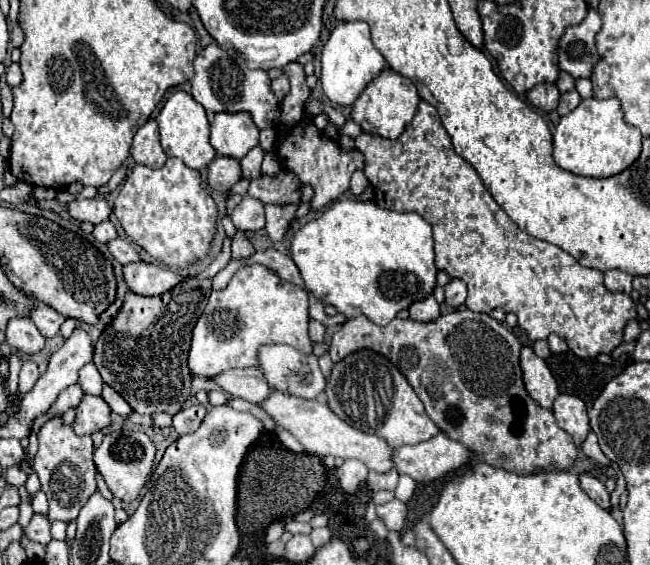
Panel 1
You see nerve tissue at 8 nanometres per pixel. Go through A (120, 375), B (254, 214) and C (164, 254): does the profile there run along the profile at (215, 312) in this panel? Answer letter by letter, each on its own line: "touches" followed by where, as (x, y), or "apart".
A: touches (191, 334)
B: apart
C: apart

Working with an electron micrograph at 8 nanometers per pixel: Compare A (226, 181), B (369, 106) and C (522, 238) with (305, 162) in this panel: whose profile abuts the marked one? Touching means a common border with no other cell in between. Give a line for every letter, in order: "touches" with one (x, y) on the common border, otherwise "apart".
A: apart
B: apart
C: touches (363, 156)

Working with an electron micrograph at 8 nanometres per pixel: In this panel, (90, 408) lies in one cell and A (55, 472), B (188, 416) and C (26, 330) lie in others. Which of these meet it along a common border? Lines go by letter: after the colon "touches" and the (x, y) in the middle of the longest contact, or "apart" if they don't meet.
A: touches (77, 434)
B: apart
C: apart

